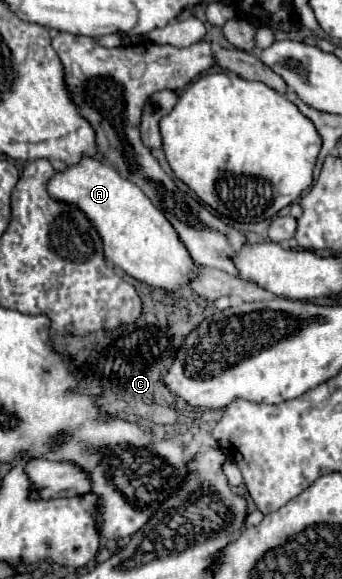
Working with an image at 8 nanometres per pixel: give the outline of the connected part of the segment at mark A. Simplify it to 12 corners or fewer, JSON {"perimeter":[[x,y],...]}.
{"perimeter":[[111,164],[51,178],[81,208],[105,258],[177,292],[199,274],[179,234]]}

